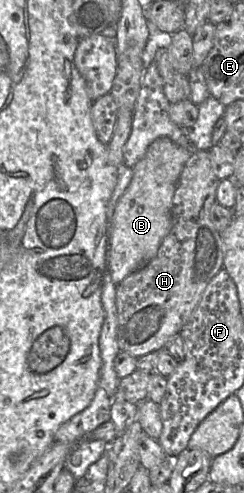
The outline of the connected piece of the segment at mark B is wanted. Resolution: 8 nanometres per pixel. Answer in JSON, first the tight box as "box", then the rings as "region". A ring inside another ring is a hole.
{"box":[107,137,194,284],"region":[[[160,137],[133,167],[133,177],[117,201],[113,222],[108,226],[107,268],[115,284],[146,266],[157,254],[172,226],[172,201],[180,174],[194,150]]]}

